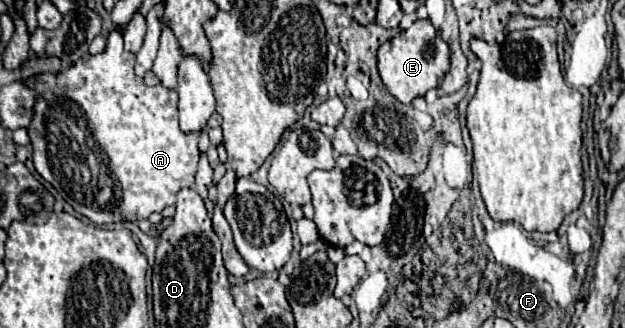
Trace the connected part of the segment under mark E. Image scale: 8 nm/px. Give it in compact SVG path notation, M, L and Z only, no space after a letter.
M428 19L414 21L412 27L400 31L378 49L378 73L388 93L400 103L412 103L416 97L424 97L428 89L434 89L444 73L450 69L450 49L440 33Z

